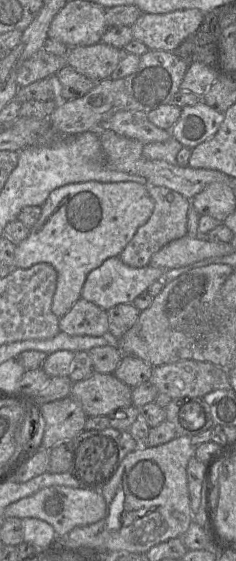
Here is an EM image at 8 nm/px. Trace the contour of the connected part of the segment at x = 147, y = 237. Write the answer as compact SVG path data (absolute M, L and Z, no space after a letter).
M147 186L149 196L154 201L154 210L149 220L135 233L119 255L121 261L132 268L143 268L149 265L151 257L170 242L187 235L188 213L191 200L165 187Z

